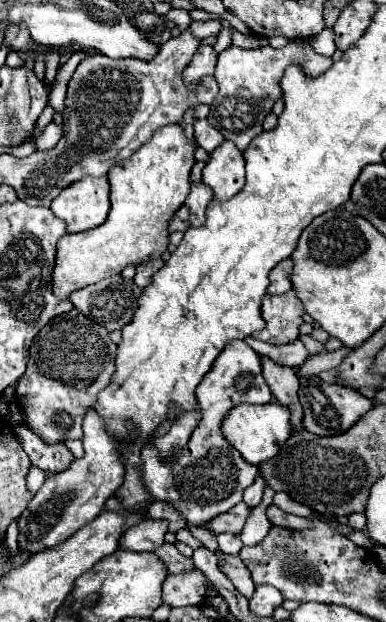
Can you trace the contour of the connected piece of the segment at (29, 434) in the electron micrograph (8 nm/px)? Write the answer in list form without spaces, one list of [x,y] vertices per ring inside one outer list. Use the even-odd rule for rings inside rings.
[[[16,428],[16,436],[22,440],[24,452],[30,456],[32,464],[44,470],[46,474],[56,474],[66,470],[74,456],[64,444],[44,444],[32,430]]]

